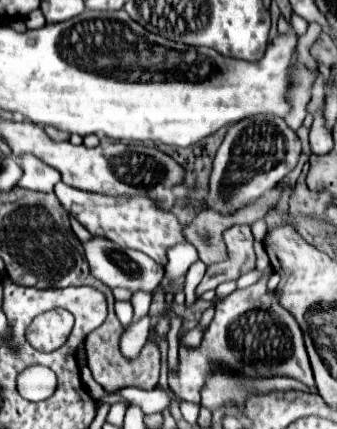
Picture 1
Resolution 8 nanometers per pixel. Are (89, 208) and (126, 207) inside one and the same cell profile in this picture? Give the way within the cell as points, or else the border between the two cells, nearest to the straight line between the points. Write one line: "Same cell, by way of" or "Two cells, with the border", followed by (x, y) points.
Same cell, by way of (92, 209)

